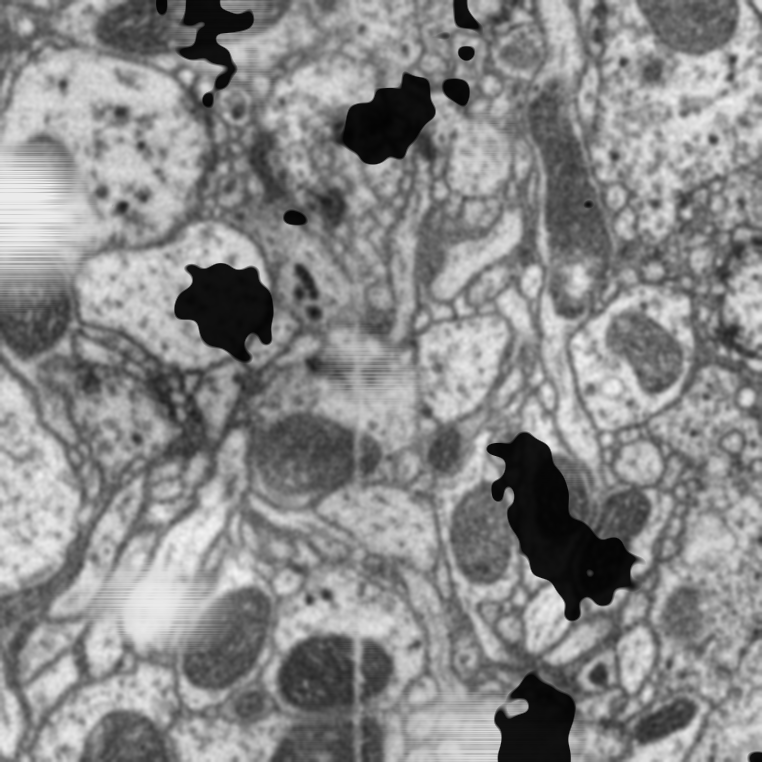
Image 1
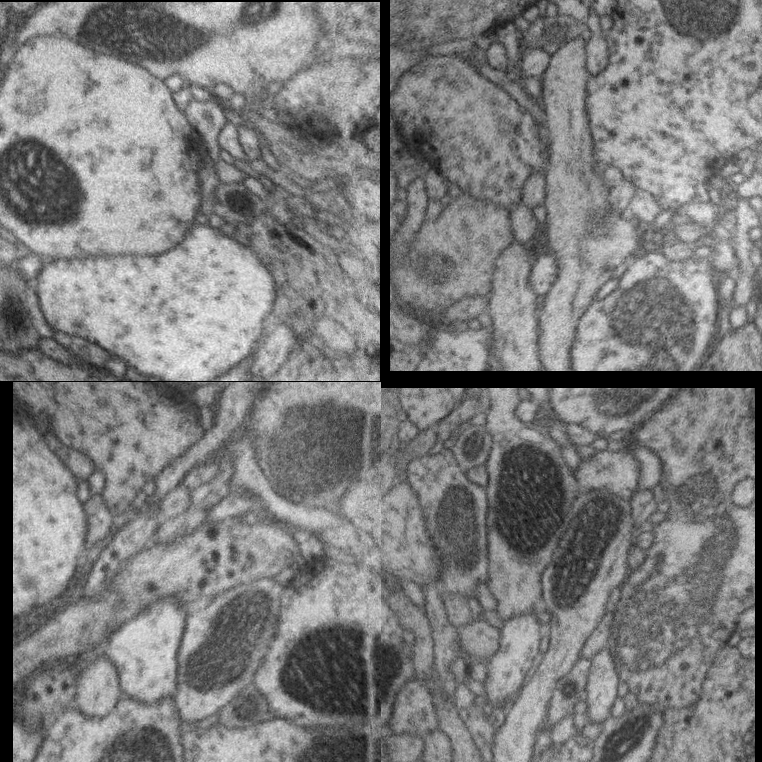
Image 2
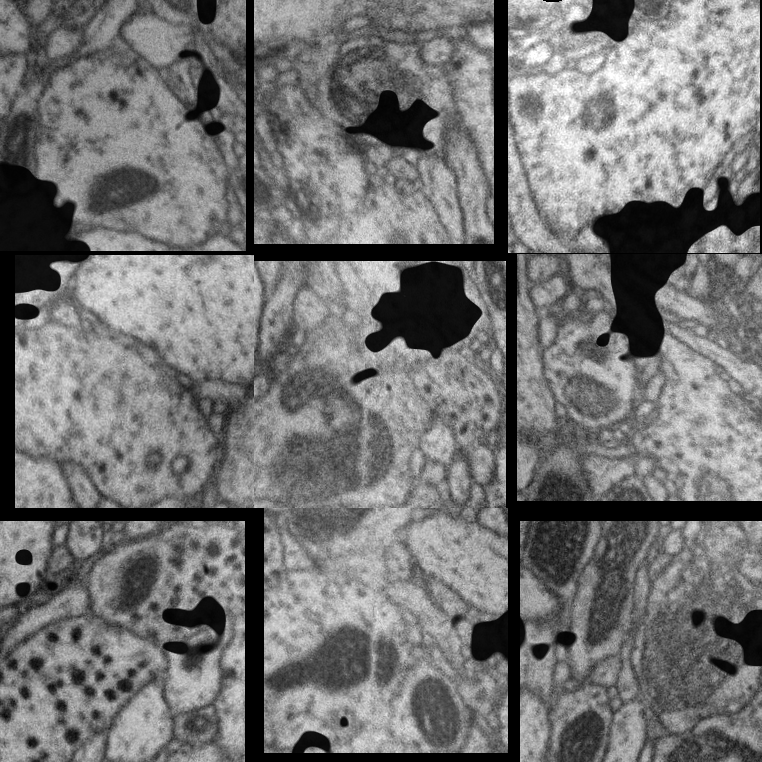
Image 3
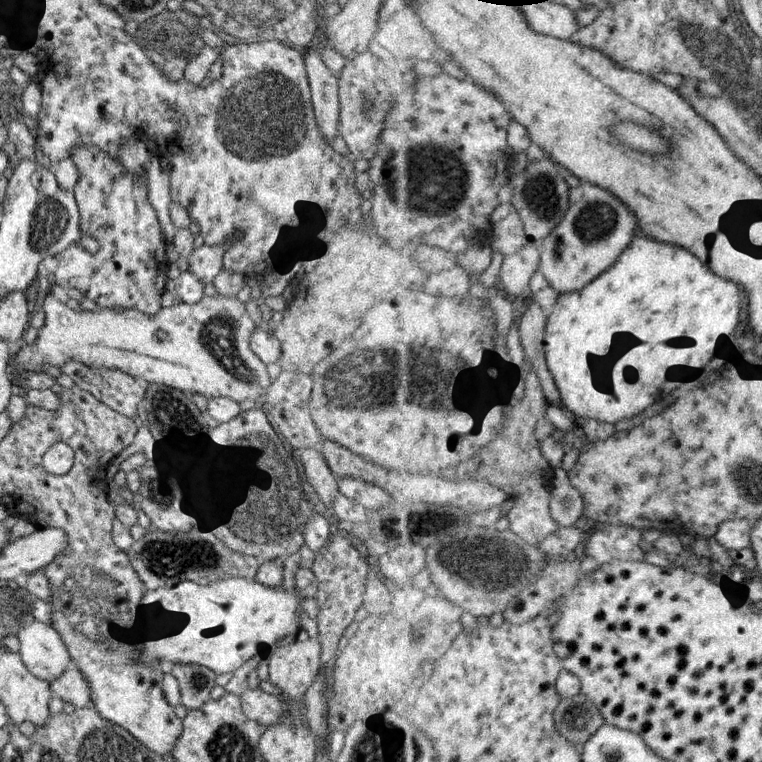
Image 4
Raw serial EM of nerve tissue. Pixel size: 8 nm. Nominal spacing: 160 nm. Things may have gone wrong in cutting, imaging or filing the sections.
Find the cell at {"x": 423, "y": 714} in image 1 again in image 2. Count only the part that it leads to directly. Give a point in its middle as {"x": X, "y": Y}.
{"x": 403, "y": 750}

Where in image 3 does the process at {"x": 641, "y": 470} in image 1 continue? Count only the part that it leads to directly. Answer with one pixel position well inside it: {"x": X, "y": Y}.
{"x": 601, "y": 474}

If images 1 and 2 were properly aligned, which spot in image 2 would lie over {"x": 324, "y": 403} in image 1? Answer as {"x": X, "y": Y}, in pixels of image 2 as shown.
{"x": 343, "y": 398}

